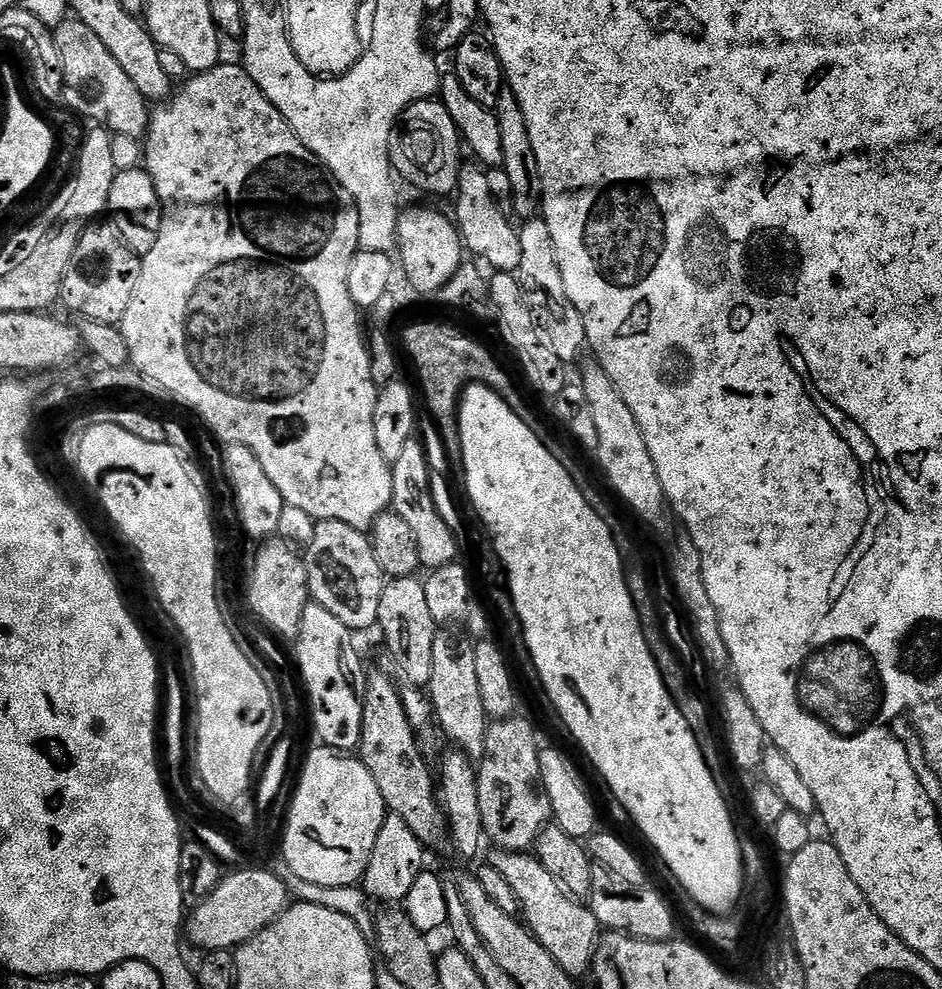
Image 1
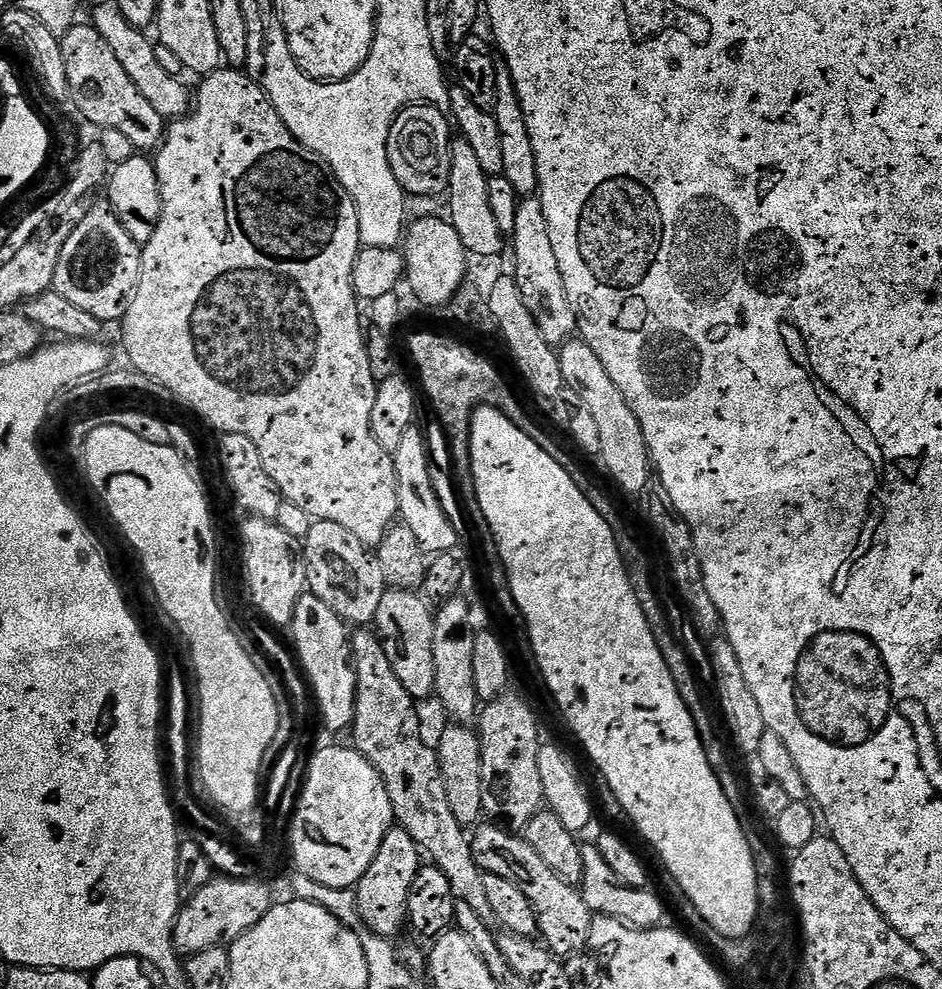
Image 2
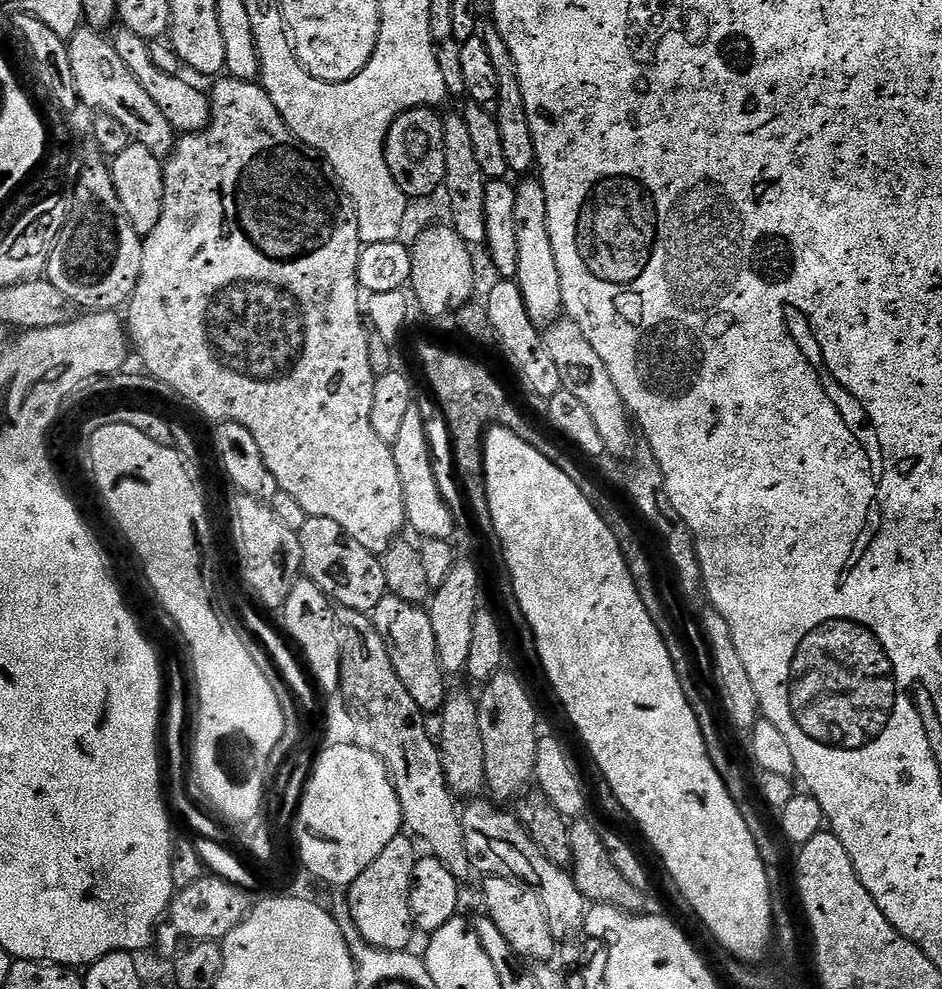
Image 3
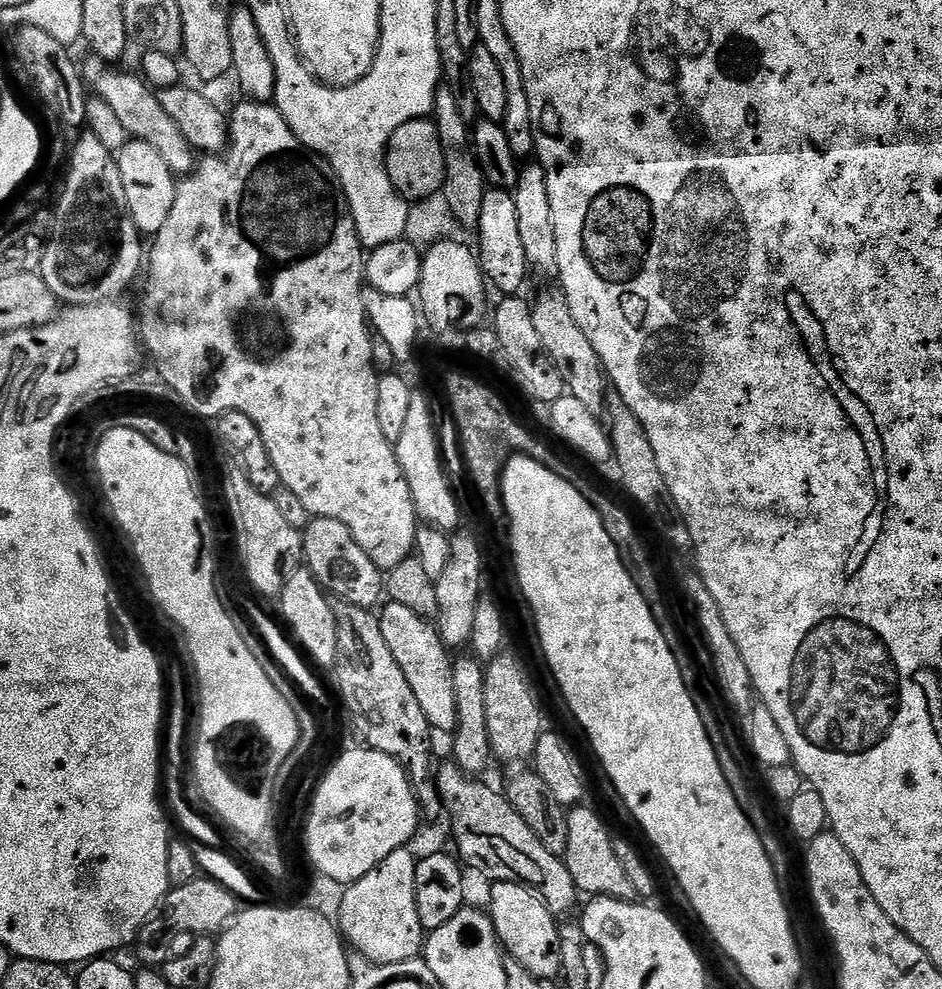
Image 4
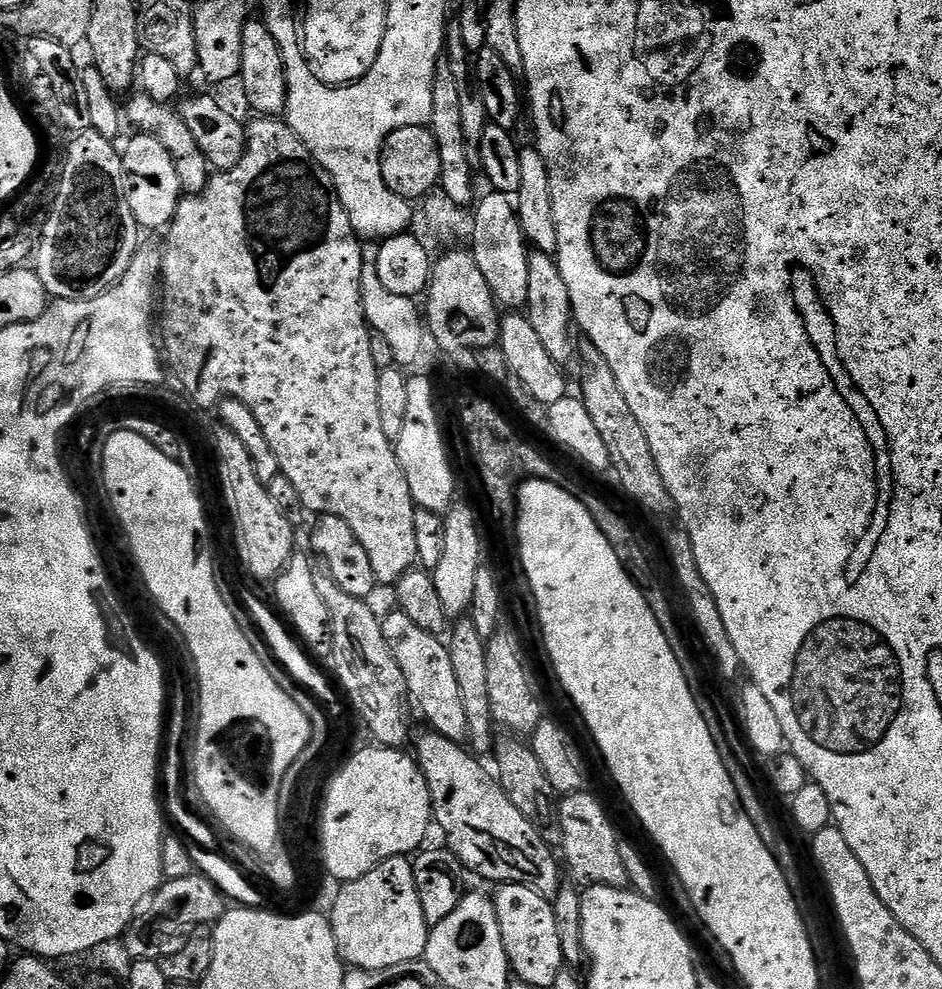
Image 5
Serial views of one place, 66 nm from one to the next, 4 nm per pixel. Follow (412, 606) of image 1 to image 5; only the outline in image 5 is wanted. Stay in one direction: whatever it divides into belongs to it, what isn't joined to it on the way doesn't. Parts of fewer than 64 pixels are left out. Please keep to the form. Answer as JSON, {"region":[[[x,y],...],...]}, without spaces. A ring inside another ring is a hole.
{"region":[[[393,610],[388,617],[385,615],[382,623],[390,654],[394,654],[394,662],[398,662],[402,678],[406,678],[409,697],[428,719],[427,727],[451,740],[463,741],[468,735],[466,706],[462,704],[462,690],[458,688],[458,677],[450,663],[448,644],[440,641],[441,637],[437,633],[422,630],[422,626],[399,610]]]}

